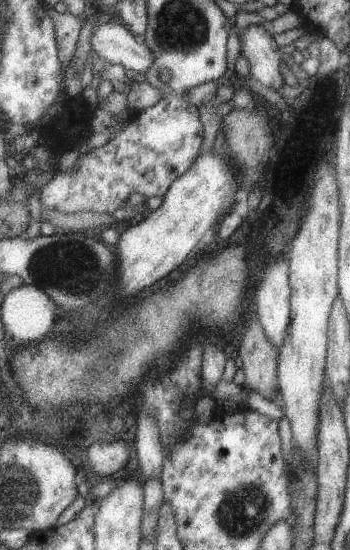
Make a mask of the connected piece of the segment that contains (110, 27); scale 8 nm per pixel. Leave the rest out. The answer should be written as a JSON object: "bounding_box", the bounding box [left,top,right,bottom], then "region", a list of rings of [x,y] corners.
{"bounding_box":[90,21,152,75],"region":[[[108,21],[91,28],[90,46],[101,57],[124,70],[135,70],[142,75],[152,61],[151,51],[146,47],[143,36],[133,37],[124,24]]]}

